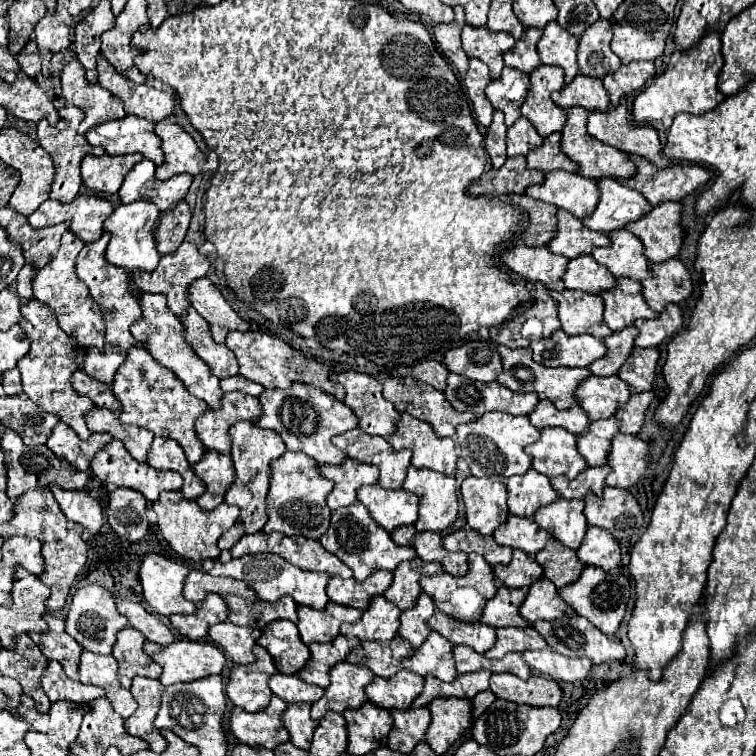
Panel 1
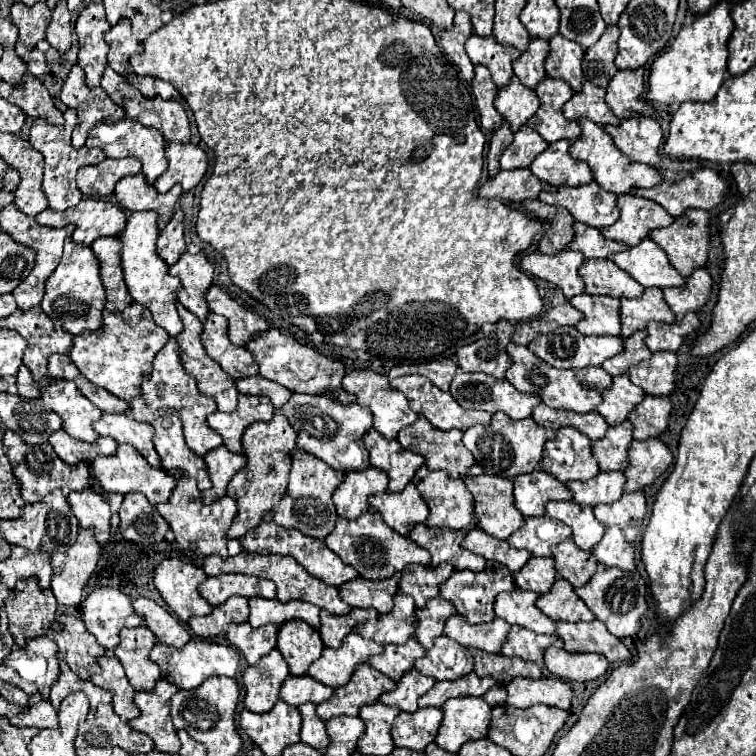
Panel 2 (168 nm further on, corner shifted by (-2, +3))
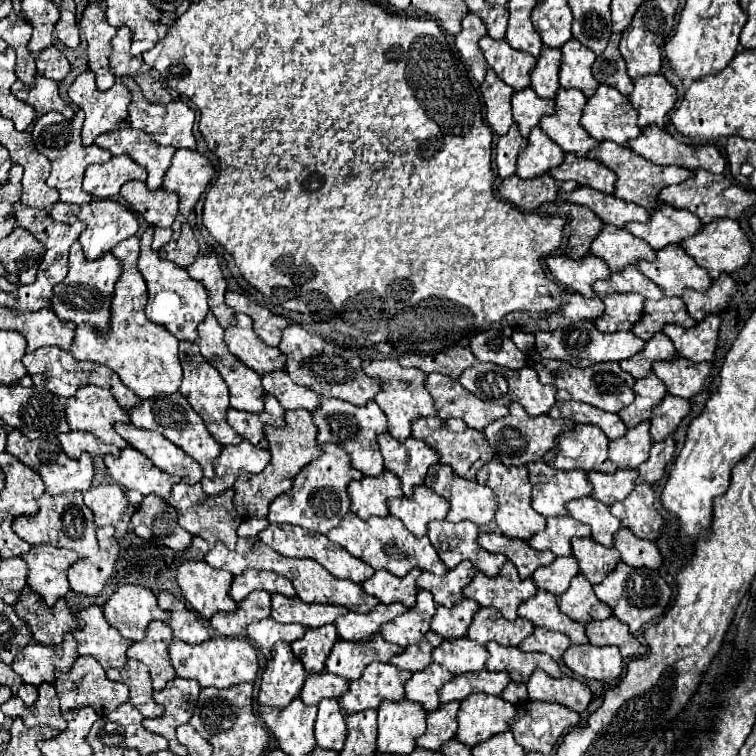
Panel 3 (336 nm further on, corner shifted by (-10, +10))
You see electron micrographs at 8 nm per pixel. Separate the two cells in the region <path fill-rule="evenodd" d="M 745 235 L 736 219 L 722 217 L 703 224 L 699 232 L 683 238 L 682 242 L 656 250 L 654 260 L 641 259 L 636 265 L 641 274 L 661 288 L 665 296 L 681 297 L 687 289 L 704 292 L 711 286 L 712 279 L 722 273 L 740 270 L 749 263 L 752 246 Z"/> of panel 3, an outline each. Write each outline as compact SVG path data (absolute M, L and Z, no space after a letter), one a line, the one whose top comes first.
M722 217L703 224L699 232L683 238L679 246L695 260L699 267L705 269L710 278L716 279L722 273L730 274L749 263L752 246L745 235L736 219Z
M679 243L667 244L656 250L654 260L641 259L636 265L641 274L655 282L668 297L681 297L687 289L704 292L711 286L712 278Z

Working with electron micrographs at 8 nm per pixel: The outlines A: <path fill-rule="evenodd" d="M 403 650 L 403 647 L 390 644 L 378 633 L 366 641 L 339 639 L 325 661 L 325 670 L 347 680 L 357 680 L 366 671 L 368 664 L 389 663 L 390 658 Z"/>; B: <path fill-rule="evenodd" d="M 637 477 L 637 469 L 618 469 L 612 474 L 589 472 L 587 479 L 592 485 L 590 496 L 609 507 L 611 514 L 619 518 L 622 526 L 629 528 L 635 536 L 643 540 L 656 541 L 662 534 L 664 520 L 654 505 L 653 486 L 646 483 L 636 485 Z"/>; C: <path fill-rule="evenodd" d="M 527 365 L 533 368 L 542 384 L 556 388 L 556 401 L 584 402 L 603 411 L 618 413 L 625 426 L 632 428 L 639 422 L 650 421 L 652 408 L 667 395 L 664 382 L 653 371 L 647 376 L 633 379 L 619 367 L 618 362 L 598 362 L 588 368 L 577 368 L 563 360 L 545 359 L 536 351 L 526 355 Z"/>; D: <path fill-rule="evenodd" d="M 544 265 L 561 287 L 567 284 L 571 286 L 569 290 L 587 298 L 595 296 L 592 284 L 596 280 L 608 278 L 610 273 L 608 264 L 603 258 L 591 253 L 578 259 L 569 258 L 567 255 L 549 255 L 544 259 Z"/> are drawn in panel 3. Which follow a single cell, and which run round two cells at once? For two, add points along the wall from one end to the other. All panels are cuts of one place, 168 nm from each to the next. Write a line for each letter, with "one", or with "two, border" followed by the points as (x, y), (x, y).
A: one
B: two, border (635, 484), (625, 497), (615, 501), (610, 507)
C: two, border (635, 379), (630, 386), (633, 397), (618, 413)
D: one

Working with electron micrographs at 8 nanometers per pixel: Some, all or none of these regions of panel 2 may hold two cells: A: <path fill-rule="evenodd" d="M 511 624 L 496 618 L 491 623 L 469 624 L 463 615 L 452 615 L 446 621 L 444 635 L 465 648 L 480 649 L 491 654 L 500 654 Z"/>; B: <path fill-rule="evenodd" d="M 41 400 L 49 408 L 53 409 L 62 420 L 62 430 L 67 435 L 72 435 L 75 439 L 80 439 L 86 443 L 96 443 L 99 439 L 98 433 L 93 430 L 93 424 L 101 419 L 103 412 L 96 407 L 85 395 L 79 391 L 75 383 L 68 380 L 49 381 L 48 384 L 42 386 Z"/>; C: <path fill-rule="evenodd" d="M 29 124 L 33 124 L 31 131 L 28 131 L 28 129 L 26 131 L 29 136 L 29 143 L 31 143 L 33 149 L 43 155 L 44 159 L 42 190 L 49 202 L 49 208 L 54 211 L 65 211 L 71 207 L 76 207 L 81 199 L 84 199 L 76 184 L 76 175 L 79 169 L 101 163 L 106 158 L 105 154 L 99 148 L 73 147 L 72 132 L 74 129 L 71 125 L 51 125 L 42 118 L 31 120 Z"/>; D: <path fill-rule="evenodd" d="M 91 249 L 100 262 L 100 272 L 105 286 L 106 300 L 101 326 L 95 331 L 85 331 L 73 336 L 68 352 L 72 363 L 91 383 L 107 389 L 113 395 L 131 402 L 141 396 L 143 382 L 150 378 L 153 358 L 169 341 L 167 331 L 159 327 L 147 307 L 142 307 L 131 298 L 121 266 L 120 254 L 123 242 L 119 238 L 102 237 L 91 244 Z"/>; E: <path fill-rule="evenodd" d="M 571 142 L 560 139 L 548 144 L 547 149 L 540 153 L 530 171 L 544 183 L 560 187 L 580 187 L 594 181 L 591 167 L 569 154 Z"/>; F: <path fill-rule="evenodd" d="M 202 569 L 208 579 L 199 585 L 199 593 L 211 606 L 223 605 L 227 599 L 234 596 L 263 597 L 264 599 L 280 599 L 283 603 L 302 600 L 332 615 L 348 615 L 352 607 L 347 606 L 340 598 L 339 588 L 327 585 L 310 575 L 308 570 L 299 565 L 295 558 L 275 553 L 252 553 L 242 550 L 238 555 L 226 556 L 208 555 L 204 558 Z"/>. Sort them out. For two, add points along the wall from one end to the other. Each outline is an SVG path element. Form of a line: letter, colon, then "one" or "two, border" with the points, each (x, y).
A: one
B: one
C: one
D: one
E: one
F: two, border (208, 577), (221, 573), (239, 573), (268, 578), (275, 585), (276, 597)

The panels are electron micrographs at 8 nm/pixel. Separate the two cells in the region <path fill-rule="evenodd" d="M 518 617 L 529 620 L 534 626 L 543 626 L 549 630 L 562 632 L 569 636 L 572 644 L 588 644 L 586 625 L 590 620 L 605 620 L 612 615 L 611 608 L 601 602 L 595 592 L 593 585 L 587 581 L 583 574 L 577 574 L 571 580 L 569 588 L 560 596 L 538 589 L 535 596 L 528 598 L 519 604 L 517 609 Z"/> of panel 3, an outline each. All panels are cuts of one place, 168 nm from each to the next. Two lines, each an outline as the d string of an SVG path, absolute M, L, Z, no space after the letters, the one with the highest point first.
M580 573L571 580L567 591L558 596L558 606L563 614L585 625L590 620L605 620L612 615L611 608L595 596L593 585Z
M538 589L535 596L519 604L517 614L534 626L567 634L572 644L588 644L586 625L563 614L558 606L558 596L552 592Z

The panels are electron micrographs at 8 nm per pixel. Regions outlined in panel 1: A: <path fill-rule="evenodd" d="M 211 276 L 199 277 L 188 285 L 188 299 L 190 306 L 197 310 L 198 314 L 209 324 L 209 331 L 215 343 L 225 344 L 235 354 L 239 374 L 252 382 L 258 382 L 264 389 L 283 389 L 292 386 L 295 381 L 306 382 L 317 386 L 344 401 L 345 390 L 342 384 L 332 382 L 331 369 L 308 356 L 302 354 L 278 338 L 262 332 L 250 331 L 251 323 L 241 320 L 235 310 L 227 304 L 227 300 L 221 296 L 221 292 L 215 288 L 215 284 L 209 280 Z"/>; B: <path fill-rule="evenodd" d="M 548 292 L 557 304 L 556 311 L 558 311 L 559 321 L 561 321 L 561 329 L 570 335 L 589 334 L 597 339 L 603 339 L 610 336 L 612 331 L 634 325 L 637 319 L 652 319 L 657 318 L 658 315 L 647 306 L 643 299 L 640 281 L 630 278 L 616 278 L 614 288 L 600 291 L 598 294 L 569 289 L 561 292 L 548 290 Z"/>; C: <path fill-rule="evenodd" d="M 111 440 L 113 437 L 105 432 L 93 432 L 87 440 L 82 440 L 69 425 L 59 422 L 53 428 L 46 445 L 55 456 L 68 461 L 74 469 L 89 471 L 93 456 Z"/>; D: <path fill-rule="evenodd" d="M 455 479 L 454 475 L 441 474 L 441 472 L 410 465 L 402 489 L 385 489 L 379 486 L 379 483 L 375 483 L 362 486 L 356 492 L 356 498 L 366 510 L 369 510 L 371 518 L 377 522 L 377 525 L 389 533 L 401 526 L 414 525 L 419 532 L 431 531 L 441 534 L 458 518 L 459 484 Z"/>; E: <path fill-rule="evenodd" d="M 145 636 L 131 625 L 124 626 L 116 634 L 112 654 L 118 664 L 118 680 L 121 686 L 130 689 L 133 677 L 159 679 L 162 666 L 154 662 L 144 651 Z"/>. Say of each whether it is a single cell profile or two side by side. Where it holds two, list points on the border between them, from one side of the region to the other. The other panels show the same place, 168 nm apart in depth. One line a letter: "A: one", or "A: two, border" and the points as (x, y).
A: two, border (249, 331), (232, 330), (225, 336), (224, 343)
B: two, border (598, 294), (603, 302), (602, 318), (611, 331)
C: one
D: two, border (402, 489), (411, 491), (418, 499), (417, 518), (414, 525)
E: one

